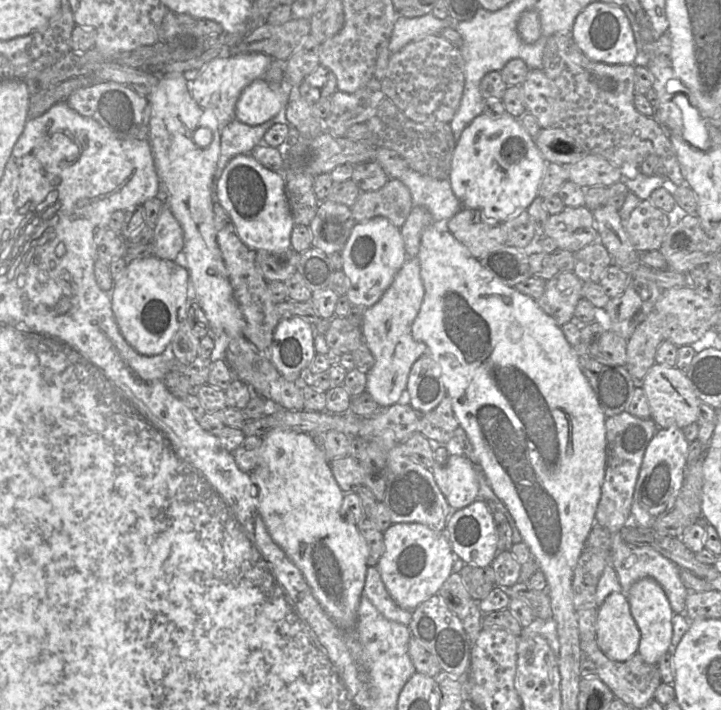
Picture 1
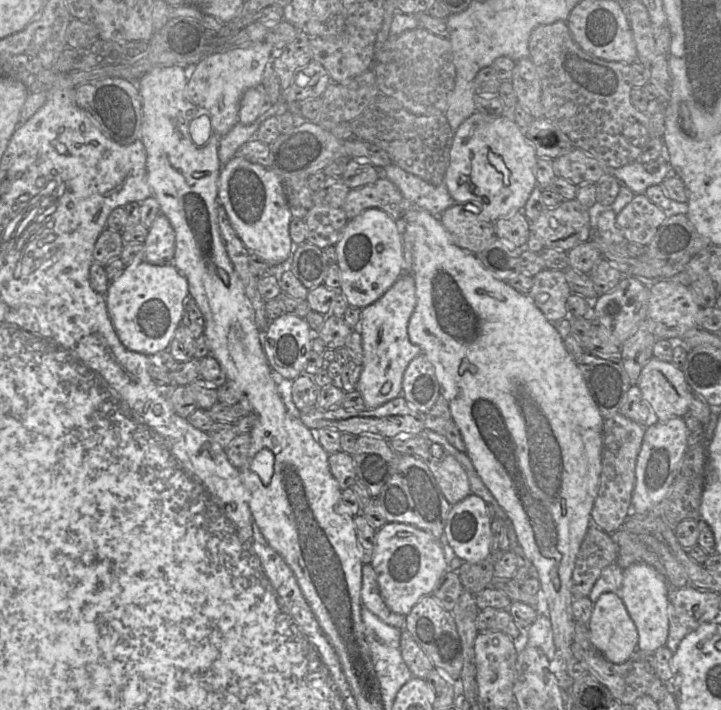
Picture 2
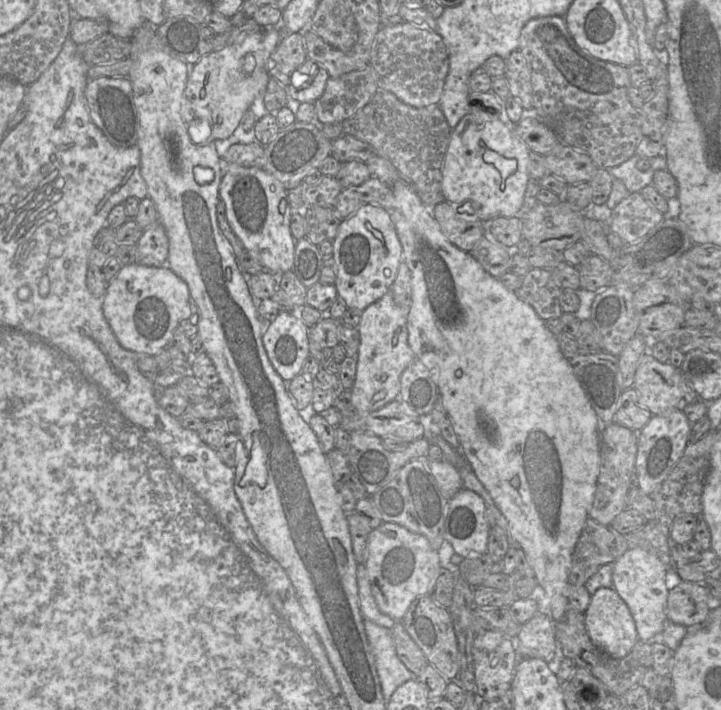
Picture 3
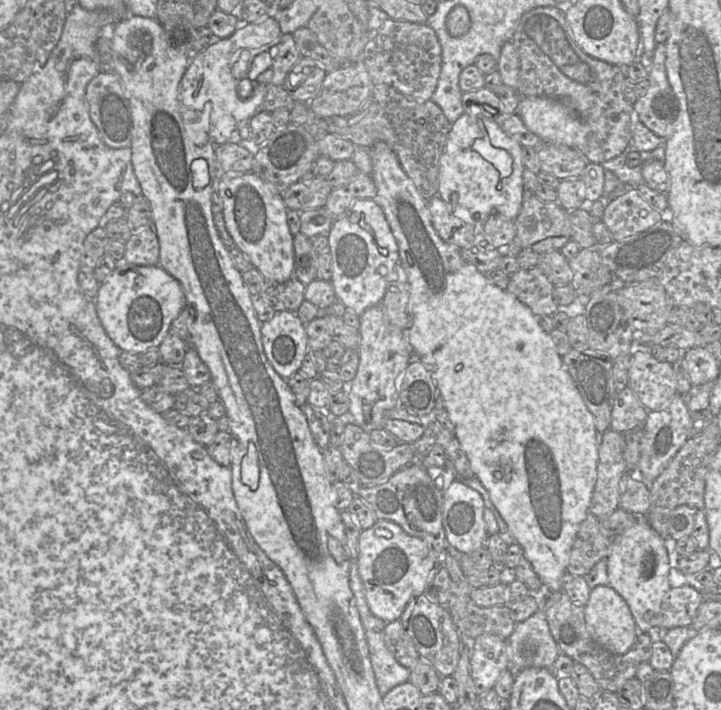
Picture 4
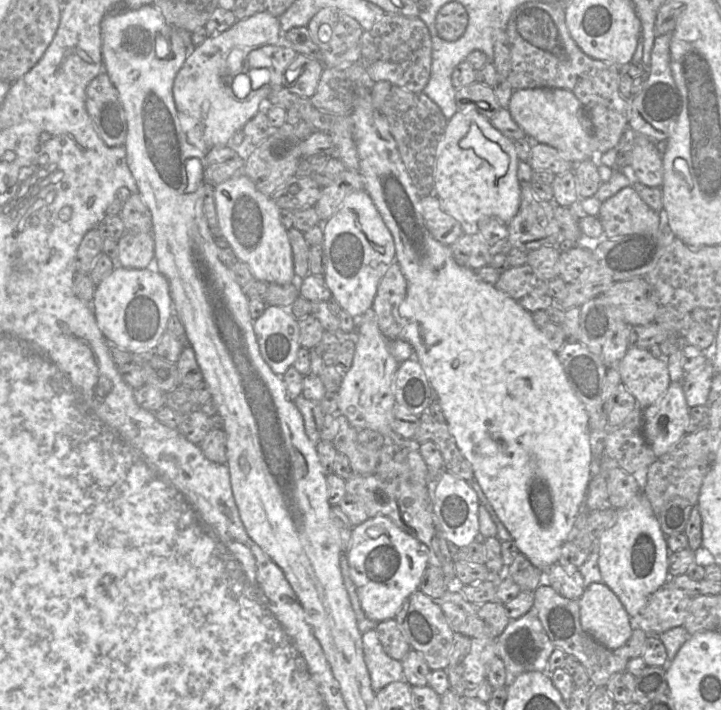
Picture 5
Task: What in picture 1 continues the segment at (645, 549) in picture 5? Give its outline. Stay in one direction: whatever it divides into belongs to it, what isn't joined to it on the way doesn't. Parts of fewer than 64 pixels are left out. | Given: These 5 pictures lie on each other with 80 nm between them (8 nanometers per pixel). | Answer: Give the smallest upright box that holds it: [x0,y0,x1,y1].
[627,577,674,665]

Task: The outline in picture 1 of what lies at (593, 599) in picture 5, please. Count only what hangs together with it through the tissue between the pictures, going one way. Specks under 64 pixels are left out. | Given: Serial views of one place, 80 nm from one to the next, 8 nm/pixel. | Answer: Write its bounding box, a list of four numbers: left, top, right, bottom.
[596,592,640,662]

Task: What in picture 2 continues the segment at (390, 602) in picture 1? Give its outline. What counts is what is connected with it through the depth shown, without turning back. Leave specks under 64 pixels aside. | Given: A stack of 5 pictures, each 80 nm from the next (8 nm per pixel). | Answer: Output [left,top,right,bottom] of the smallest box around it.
[362,564,406,628]

